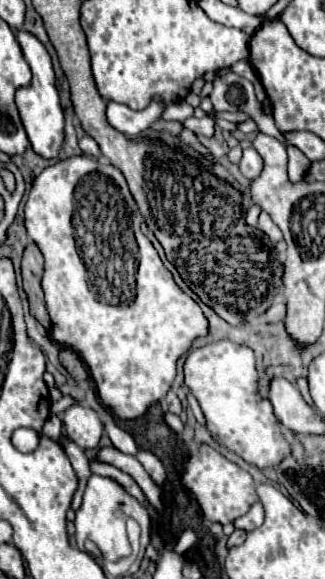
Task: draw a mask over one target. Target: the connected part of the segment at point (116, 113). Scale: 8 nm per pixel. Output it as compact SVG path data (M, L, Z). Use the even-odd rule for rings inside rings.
M153 99L151 105L143 111L133 111L127 105L109 101L107 103L107 121L111 127L121 131L127 137L137 137L141 131L145 131L153 121L161 117L165 109L165 103L161 99Z

